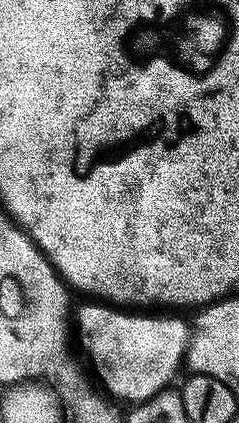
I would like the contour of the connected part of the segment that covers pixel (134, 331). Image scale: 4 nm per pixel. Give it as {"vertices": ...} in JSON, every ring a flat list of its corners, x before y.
{"vertices":[[93,301,84,303,87,304,79,311,79,331,89,346,99,347,99,363,107,370,112,396,124,395,128,404,134,405,144,403,157,392,172,386,175,366,178,363,180,366,189,342,189,327,187,331,185,320,169,319,165,313,129,315,109,305]]}

